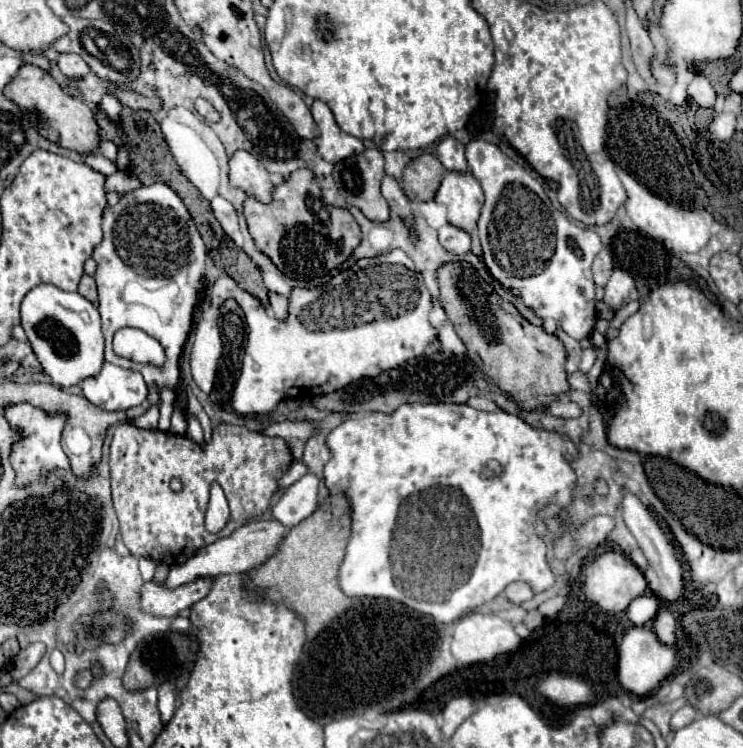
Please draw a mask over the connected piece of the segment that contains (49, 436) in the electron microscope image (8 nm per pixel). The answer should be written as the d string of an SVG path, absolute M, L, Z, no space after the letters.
M20 402L20 404L6 406L4 418L10 424L10 430L14 432L14 436L18 438L14 442L10 456L8 456L10 466L16 472L16 486L18 488L24 488L32 482L40 482L54 470L68 468L68 464L70 464L68 456L62 452L62 446L60 446L60 436L62 436L62 430L68 420L64 414L52 416L52 414L46 414L44 410L28 404L28 402Z

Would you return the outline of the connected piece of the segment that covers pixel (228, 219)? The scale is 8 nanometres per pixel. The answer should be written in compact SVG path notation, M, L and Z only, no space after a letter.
M216 196L216 198L212 200L212 214L214 214L214 218L220 222L222 230L224 230L228 236L232 236L234 232L238 232L238 216L236 216L236 210L234 210L234 206L232 206L226 198Z

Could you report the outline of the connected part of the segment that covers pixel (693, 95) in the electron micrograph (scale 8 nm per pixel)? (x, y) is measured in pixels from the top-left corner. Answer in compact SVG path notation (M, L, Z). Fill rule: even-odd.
M696 74L694 80L688 84L688 98L700 106L714 106L714 100L716 100L716 92L712 88L712 84L702 76L702 74Z

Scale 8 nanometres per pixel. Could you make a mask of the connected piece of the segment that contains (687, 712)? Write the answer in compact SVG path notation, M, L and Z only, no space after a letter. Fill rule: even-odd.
M684 706L684 708L680 708L680 710L672 716L672 720L670 720L670 730L676 732L676 730L684 728L686 724L690 724L690 722L696 720L696 718L698 718L698 712L696 712L692 706Z

